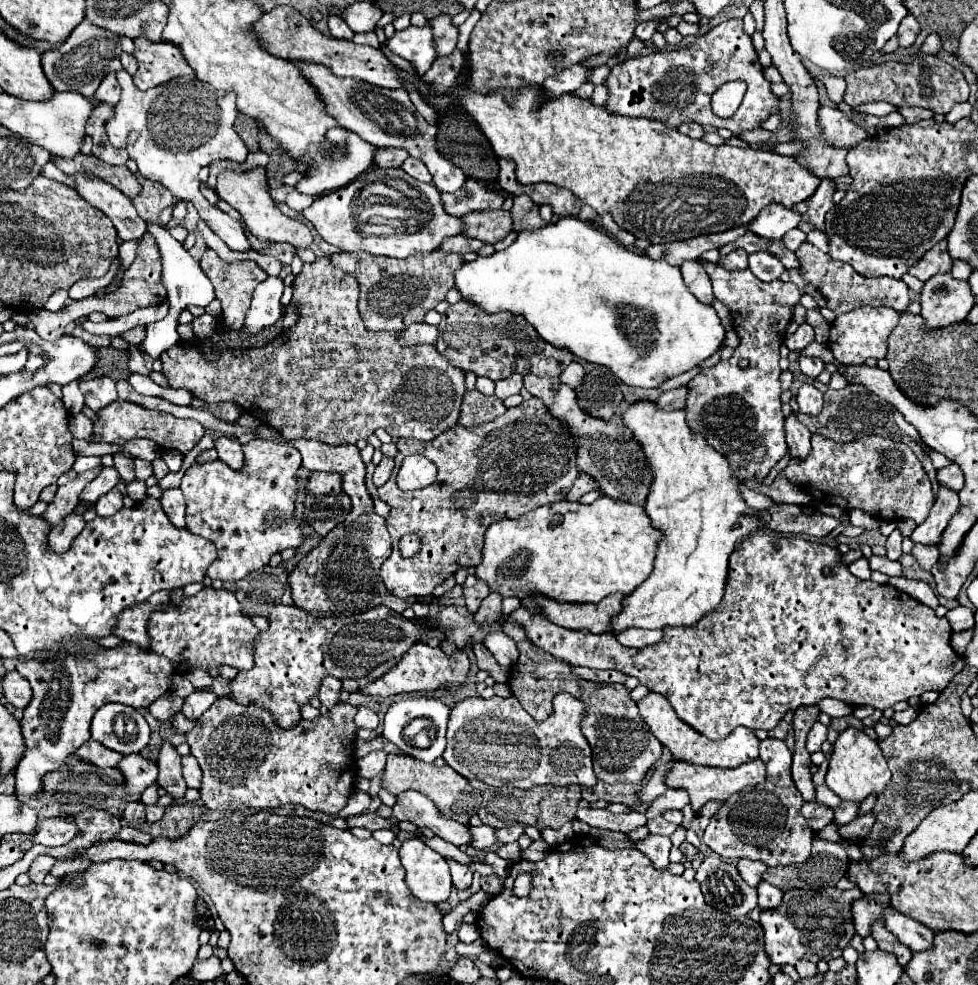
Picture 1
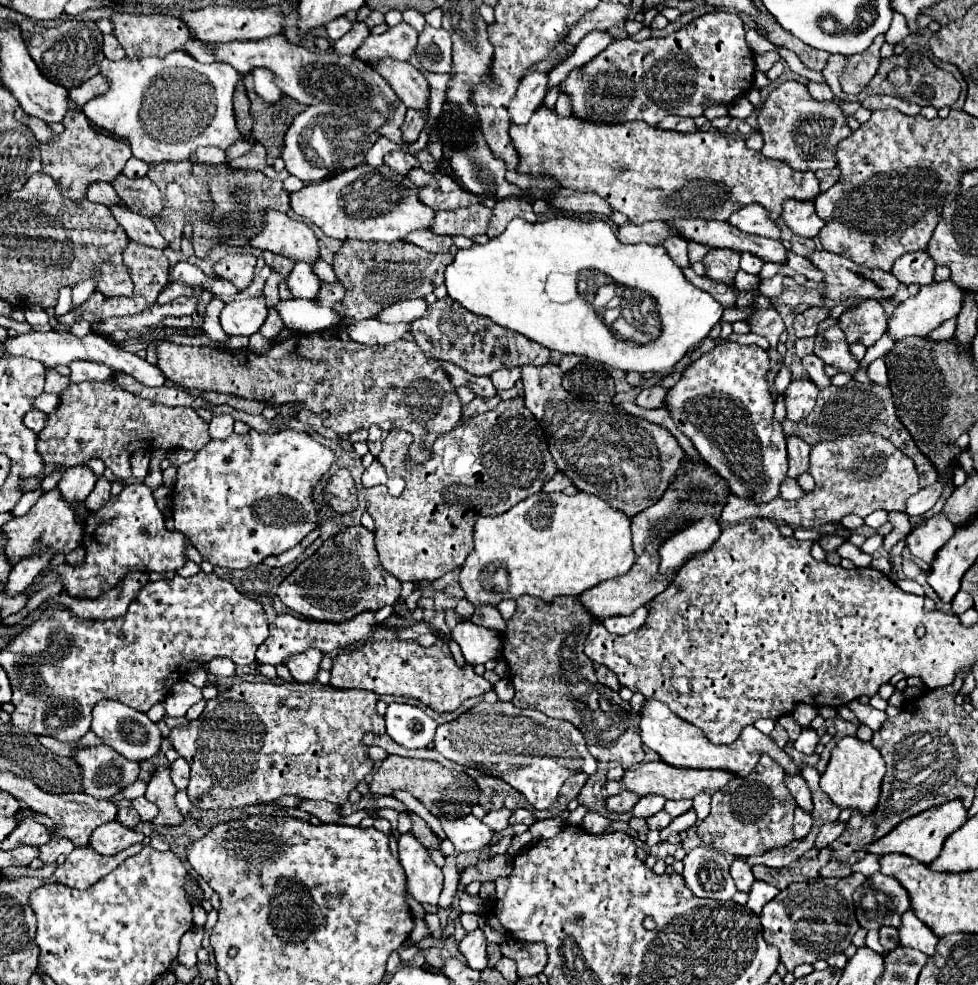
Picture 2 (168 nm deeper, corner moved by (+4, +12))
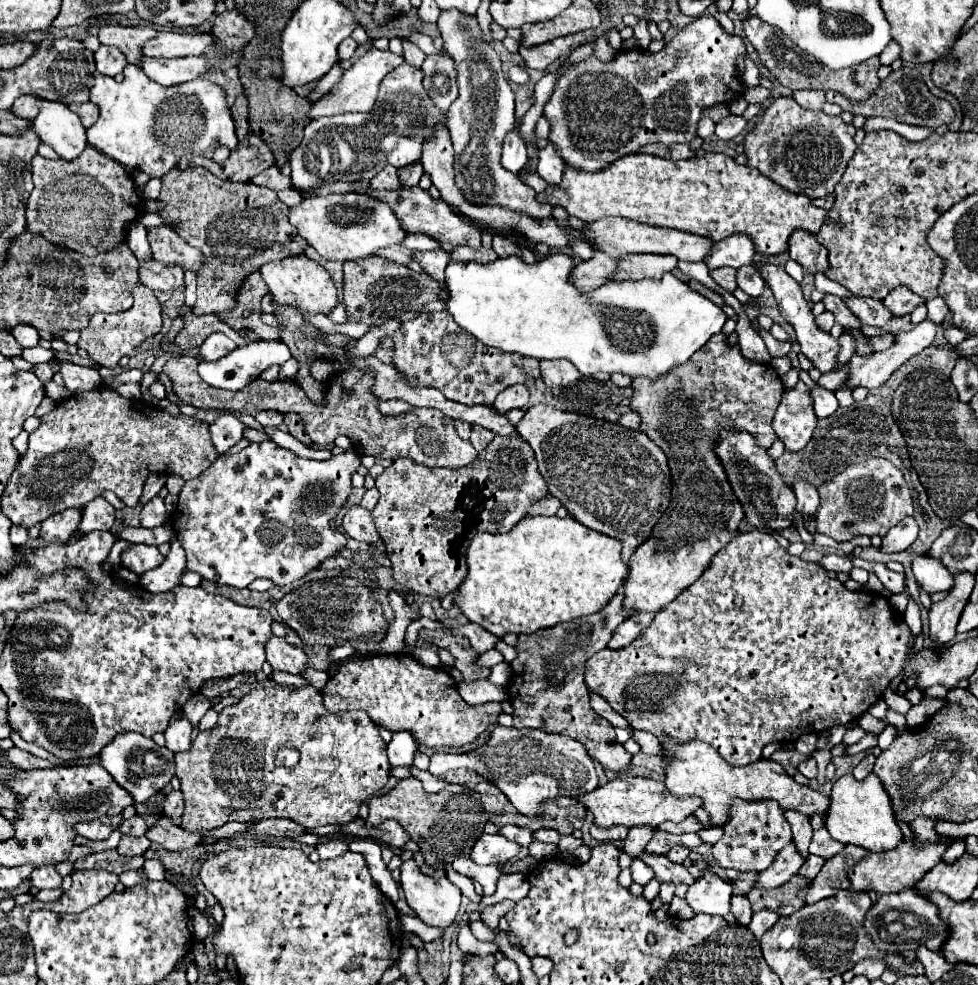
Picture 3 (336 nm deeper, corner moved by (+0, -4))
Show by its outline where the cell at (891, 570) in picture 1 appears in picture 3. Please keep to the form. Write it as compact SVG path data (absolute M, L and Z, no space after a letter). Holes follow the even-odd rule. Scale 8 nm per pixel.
M829 554L829 556L823 556L823 560L819 562L825 570L833 570L833 572L851 572L853 570L853 564L851 564L851 558L847 556L837 556L837 554Z

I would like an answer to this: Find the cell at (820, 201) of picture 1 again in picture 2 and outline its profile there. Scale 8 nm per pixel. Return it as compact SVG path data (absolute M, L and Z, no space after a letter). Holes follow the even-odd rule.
M787 200L783 204L781 218L793 230L793 234L799 234L803 238L815 238L819 230L825 226L825 222L815 214L813 202Z

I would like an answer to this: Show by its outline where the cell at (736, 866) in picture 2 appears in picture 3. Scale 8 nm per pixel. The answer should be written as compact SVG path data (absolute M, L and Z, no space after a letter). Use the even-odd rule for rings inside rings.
M733 894L731 898L731 912L737 916L739 924L749 924L753 910L751 910L751 902L745 894Z

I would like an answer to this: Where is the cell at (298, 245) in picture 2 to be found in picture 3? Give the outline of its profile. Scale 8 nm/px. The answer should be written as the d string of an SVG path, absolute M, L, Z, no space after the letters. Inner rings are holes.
M305 254L289 256L279 262L267 262L261 266L261 276L265 284L269 286L269 292L275 302L279 304L293 304L299 310L305 312L321 312L329 314L331 308L337 304L337 288L329 276L329 272L315 260L307 258Z

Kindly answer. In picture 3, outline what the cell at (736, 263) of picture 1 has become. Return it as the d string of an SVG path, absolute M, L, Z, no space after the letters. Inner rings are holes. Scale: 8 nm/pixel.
M729 266L711 270L711 278L715 280L715 284L721 286L721 288L725 288L727 292L735 292L735 290L737 290L735 274L737 274L737 270L735 270L735 268L729 268Z

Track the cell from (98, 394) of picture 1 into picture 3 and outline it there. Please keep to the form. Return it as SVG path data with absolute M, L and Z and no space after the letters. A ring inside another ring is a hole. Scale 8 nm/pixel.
M61 360L61 376L65 380L65 386L69 392L79 394L79 392L89 392L101 386L101 374L95 368L85 368L71 364L67 360Z

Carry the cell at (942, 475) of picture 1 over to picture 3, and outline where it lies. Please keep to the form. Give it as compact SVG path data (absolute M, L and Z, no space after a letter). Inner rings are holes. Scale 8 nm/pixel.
M913 516L903 518L893 530L889 530L883 538L883 550L885 552L901 552L907 550L917 540L917 520Z

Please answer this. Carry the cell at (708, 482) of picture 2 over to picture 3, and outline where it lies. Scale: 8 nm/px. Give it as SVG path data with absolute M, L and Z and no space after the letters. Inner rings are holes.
M723 334L712 336L689 364L673 368L663 380L633 378L631 386L631 408L641 416L641 430L653 436L653 442L669 456L673 478L669 508L655 524L651 536L629 558L625 610L637 616L645 612L657 614L673 602L703 574L711 558L737 536L743 508L733 496L713 444L719 428L729 424L755 434L759 444L769 448L777 438L771 422L785 388L771 364L745 358L737 344L727 344Z

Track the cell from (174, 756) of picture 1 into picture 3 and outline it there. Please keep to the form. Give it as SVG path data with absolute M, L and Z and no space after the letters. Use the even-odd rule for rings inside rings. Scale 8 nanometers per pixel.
M161 816L155 826L151 826L145 834L151 842L167 848L167 850L185 850L193 848L199 842L199 834L185 832L181 826L175 826L171 820Z

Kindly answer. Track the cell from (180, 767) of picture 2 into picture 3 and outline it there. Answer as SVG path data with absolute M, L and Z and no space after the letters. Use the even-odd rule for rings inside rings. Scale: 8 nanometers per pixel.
M171 790L165 798L165 806L163 806L163 814L169 816L175 824L181 824L181 816L183 816L183 808L185 808L185 800L183 800L183 792L181 790Z

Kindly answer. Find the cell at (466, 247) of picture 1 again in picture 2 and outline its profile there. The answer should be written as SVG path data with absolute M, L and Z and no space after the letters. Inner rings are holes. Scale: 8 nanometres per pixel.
M421 230L421 232L411 232L409 236L405 236L405 242L421 246L423 250L429 252L449 252L451 248L451 236L437 236L431 230Z

